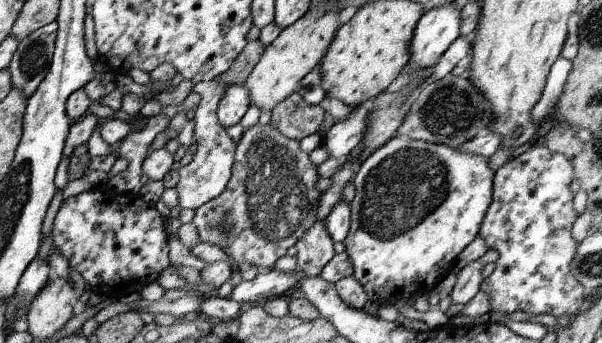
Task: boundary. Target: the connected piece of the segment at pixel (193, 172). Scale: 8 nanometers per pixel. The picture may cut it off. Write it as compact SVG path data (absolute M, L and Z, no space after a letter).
M201 81L195 83L192 88L191 92L201 95L201 102L192 114L195 121L194 141L197 144L197 150L189 164L178 168L180 179L176 188L182 209L196 210L202 204L217 198L226 189L229 182L236 144L232 138L229 138L226 128L219 122L216 115L226 86L224 83L216 81Z

